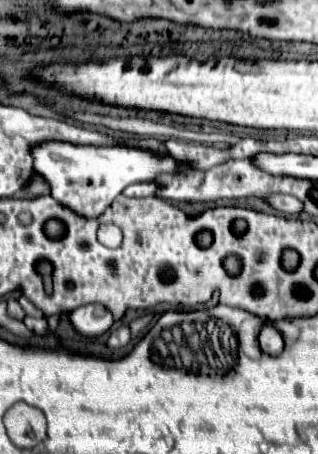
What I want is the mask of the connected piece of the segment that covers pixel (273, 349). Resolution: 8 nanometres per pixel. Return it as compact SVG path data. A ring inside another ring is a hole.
M265 324L259 332L259 346L265 354L277 356L279 352L283 352L283 338L271 324Z

